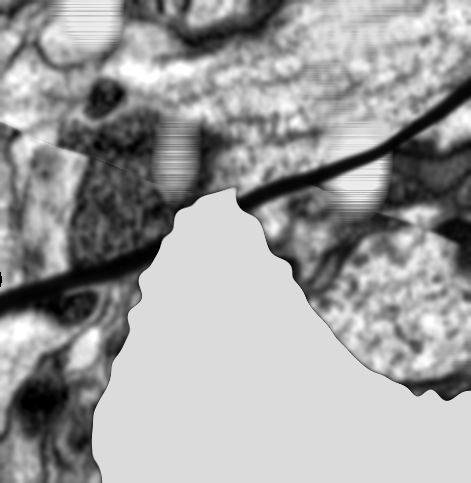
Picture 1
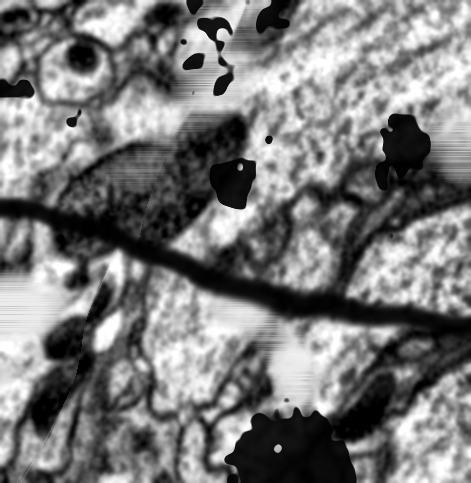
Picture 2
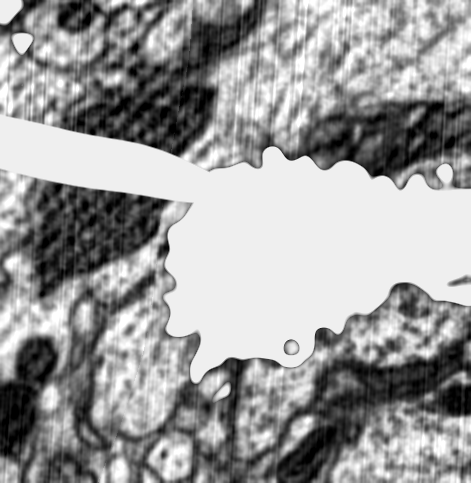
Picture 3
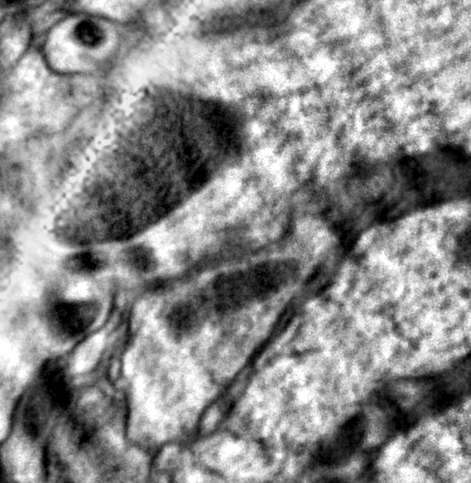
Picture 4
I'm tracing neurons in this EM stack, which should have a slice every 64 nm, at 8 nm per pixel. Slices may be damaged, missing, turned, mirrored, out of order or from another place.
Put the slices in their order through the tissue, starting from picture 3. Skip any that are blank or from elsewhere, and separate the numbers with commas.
3, 2, 4, 1

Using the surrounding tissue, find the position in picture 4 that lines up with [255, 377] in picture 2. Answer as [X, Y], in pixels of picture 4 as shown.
[234, 406]

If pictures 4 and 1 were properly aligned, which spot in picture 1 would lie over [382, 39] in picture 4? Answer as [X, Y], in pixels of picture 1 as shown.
[369, 66]

